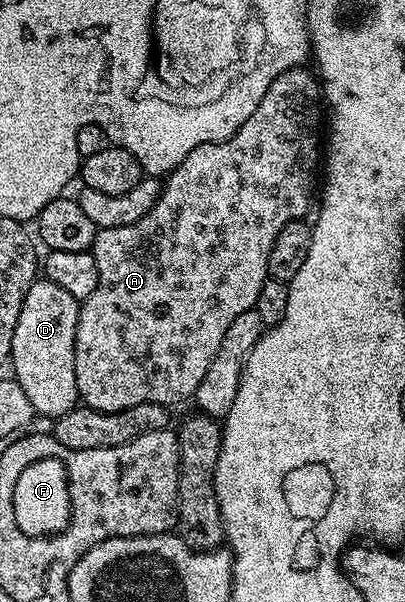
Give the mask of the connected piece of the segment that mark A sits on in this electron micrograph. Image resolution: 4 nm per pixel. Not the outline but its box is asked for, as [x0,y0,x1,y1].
[76,68,324,412]

